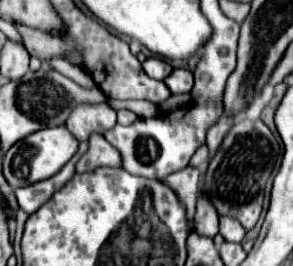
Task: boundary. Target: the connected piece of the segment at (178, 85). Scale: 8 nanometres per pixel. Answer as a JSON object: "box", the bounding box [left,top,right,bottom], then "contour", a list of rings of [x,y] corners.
{"box":[164,68,192,94],"contour":[[[178,68],[178,70],[172,70],[172,74],[164,80],[164,84],[170,88],[172,94],[186,94],[192,90],[192,72],[184,70],[184,68]]]}

